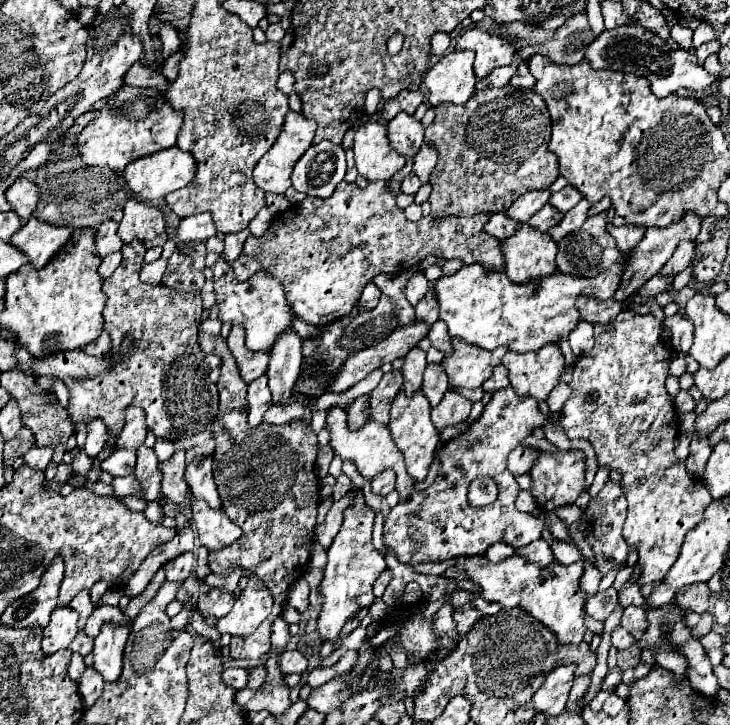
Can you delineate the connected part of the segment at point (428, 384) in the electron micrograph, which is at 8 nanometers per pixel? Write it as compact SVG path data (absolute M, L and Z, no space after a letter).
M429 364L425 368L425 376L423 376L423 394L427 396L431 408L435 408L443 394L449 390L449 384L447 384L447 378L445 378L445 370L441 364Z

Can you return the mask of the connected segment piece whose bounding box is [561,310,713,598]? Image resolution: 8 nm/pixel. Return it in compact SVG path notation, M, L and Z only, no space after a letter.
M621 310L607 324L593 324L593 330L595 346L589 354L575 362L571 380L573 394L561 410L561 422L569 438L585 438L591 442L601 466L605 464L609 468L621 470L621 486L629 504L623 536L627 544L637 550L637 566L641 568L637 584L641 594L649 598L677 560L687 530L703 520L703 512L713 498L701 480L687 474L685 460L679 460L673 452L677 436L677 412L665 390L665 378L669 376L669 360L673 350L661 344L661 322L653 314Z

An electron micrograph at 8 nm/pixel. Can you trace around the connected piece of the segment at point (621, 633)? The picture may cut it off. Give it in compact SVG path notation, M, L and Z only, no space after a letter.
M615 626L613 634L611 634L611 644L613 644L617 650L627 650L629 646L635 644L635 638L633 638L627 630L623 630L621 626Z

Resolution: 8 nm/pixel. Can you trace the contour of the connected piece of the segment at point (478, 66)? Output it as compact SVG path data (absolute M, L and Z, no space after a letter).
M469 28L465 30L457 42L455 48L461 50L473 50L475 52L475 76L477 80L483 80L495 70L497 66L507 66L511 62L511 56L515 52L515 46L499 36L491 36L489 32Z

